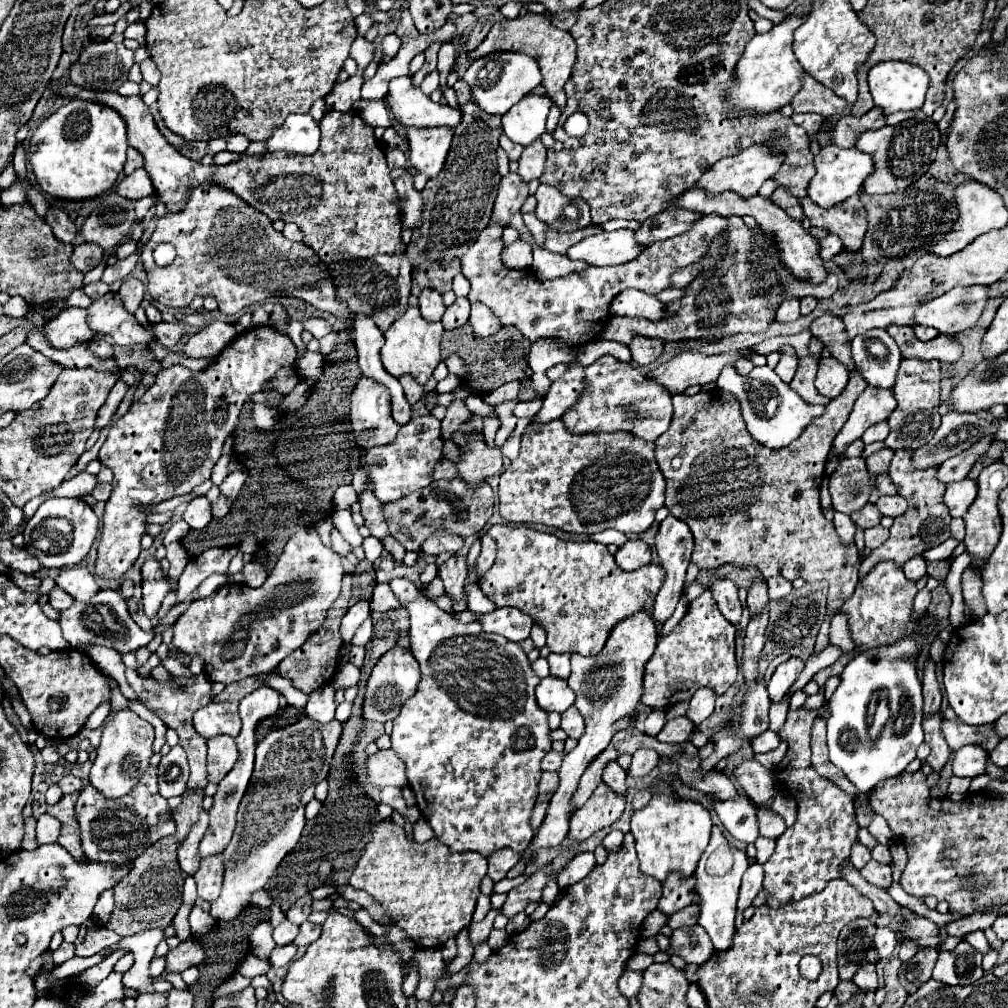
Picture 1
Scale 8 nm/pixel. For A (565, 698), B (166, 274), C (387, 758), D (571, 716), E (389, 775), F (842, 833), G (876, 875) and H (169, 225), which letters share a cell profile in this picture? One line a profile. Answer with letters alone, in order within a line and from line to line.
A
B H
C E
D
F
G

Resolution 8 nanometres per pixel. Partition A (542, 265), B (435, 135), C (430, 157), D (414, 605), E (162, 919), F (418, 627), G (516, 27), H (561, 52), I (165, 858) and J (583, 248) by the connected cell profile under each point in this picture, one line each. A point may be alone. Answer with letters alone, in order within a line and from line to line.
A
B C
D F
E I
G H
J

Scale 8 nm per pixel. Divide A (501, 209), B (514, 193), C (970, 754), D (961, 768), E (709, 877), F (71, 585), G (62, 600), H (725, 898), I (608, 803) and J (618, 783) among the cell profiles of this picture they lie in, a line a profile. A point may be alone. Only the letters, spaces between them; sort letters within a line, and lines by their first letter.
A B
C D
E H
F
G
I
J

